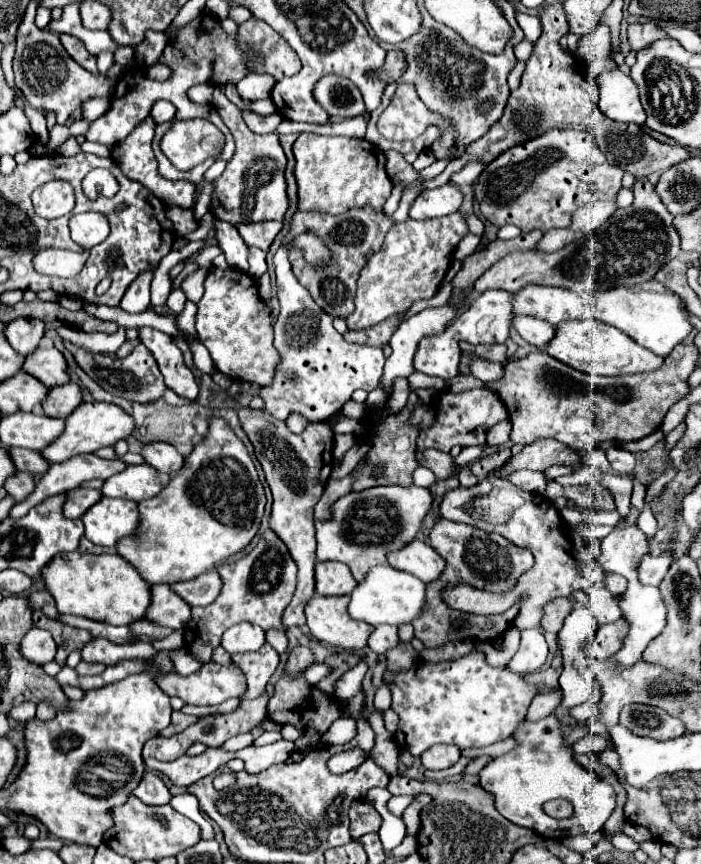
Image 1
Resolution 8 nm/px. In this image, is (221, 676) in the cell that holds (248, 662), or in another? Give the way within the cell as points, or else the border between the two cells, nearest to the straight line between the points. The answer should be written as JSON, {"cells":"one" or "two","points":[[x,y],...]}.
{"cells":"two","points":[[234,663],[243,672],[246,681],[245,693],[242,695],[241,698]]}

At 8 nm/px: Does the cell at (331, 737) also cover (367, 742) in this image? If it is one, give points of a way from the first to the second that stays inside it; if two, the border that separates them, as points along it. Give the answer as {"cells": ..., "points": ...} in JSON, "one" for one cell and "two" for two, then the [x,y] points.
{"cells":"two","points":[[349,745],[352,739],[354,739],[354,737],[356,737],[356,735],[358,734],[356,720]]}

